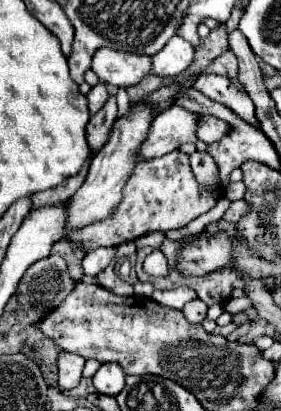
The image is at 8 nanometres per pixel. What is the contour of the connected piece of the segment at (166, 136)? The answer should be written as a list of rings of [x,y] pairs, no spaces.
[[[181,106],[163,110],[151,124],[149,136],[139,150],[139,160],[151,160],[177,150],[181,144],[195,142],[201,114]]]

